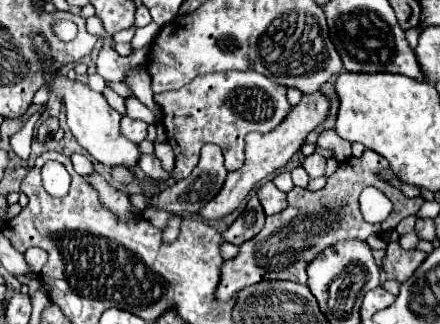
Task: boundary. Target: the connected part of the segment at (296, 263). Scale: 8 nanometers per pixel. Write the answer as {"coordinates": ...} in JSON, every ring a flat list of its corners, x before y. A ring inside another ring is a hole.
{"coordinates":[[368,149,362,159,350,157,348,161,340,163,338,171,326,181,324,189,320,189,316,193,310,193,302,187,290,189,288,191,288,207,278,215,266,217,264,229,254,239,240,245,240,255,236,259,224,263,222,279,220,279,220,285,218,285,218,291,216,291,218,299,220,301,230,299,242,287,260,283,264,279,286,279,286,281,306,283,308,263,312,263,312,259,316,255,320,255,326,247,332,247,332,243,344,241,344,239,366,241,368,235,390,233,390,231,396,229,396,225,404,217,416,215,416,211,422,207,424,199,420,199,420,197,408,199,398,189,394,189,382,177,384,167,386,167,384,157,380,157,378,153],[368,185,374,185,384,195,388,195,388,199,394,205,390,217,384,223,372,225,372,223,366,223,362,219,360,207,358,207,358,197,360,197,360,191]]}

